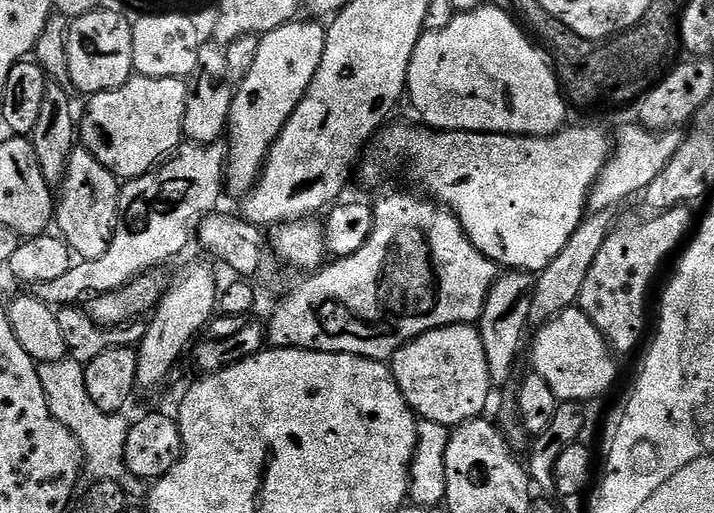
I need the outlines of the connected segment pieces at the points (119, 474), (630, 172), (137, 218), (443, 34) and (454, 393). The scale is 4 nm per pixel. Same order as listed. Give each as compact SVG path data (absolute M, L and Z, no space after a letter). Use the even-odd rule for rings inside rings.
M65 358L56 362L40 364L39 369L42 390L46 394L50 414L54 414L54 418L58 422L62 422L62 426L66 426L66 430L70 430L70 434L74 434L74 438L78 438L78 442L82 446L87 475L89 472L93 481L119 481L129 497L143 497L146 492L145 481L139 480L136 476L129 476L128 467L124 461L126 423L124 424L123 419L125 417L115 412L103 412L98 410L98 406L94 406L94 401L91 400L90 394L86 390L84 365L71 358Z
M639 122L622 125L616 136L614 132L614 147L590 190L587 211L594 213L614 210L623 200L644 193L650 182L654 182L654 178L662 174L662 169L670 162L670 158L674 158L681 139L681 133L676 130L652 131Z
M181 143L152 171L127 181L121 187L116 229L110 238L110 246L106 246L106 254L102 254L102 258L73 263L66 274L35 285L34 295L56 310L76 306L93 296L117 292L129 281L154 270L152 268L158 264L174 259L188 243L193 243L196 229L204 217L217 211L220 192L222 196L225 191L226 165L228 150L223 143Z
M488 2L485 3L483 8L475 8L469 12L462 12L453 16L450 26L433 32L425 31L424 35L420 37L418 46L414 46L414 54L410 58L406 96L409 101L412 99L417 114L424 119L421 121L427 127L442 132L497 132L503 136L551 136L553 132L558 132L565 127L564 104L566 105L566 97L560 91L560 81L556 79L549 57L539 47L536 49L524 37L523 30L518 26L520 24L511 15L509 16L502 9L495 8L492 2Z
M451 324L445 328L435 328L418 338L403 344L393 354L390 361L392 377L398 382L398 390L421 420L455 426L475 420L488 404L488 395L494 391L490 370L486 366L486 350L482 350L479 327L470 324Z

